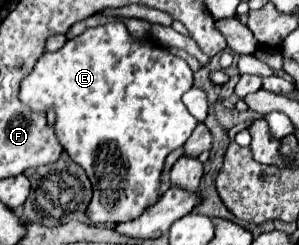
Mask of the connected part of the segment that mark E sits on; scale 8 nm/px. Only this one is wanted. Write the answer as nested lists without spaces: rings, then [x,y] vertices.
[[[108,22],[88,28],[56,52],[44,52],[32,72],[20,82],[18,98],[32,112],[56,112],[56,138],[64,152],[86,170],[94,188],[92,204],[86,208],[88,218],[92,222],[118,224],[138,218],[146,206],[158,200],[156,192],[166,156],[180,148],[198,124],[180,100],[192,88],[192,82],[192,70],[182,58],[170,54],[148,36],[132,38],[122,22]]]

